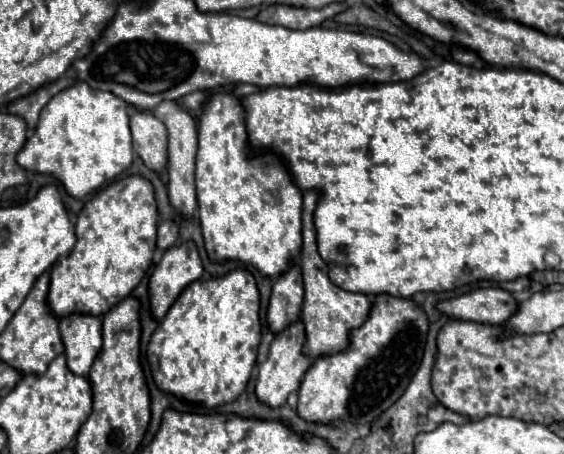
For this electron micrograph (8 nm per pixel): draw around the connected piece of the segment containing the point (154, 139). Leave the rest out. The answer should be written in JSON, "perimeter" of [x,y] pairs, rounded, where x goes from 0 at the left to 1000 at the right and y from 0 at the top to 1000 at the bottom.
{"perimeter":[[[238,247],[230,256],[238,330],[259,366],[287,374],[294,366],[294,282],[266,247]]]}

